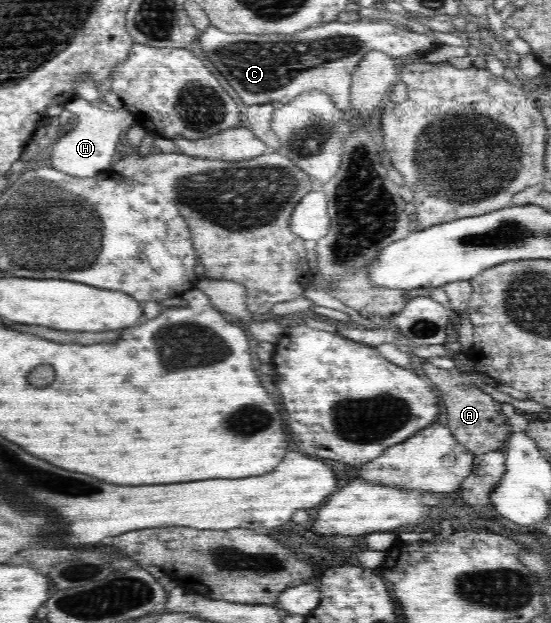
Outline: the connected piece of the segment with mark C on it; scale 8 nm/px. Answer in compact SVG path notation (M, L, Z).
M384 20L332 21L318 28L306 28L292 36L258 36L253 34L226 34L210 25L198 37L200 50L228 80L238 96L248 106L281 102L288 104L295 96L311 90L326 92L335 106L347 113L351 108L350 74L368 52L378 50L400 60L411 54L426 54L438 46L438 38L400 28Z

